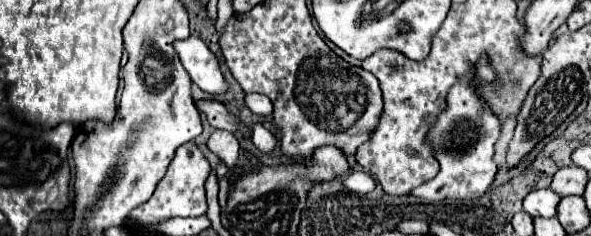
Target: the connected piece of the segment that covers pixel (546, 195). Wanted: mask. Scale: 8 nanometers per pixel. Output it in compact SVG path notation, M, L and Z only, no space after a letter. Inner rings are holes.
M543 188L543 190L533 190L525 196L523 200L523 208L529 216L543 216L543 218L553 218L557 212L557 204L559 204L561 196L555 194L551 188Z

